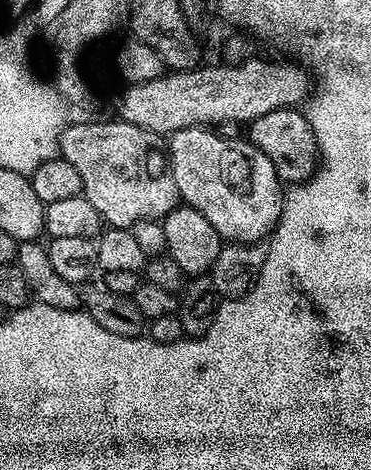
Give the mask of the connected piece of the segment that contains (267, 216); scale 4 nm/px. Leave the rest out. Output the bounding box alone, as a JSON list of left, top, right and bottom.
[170,126,285,243]

